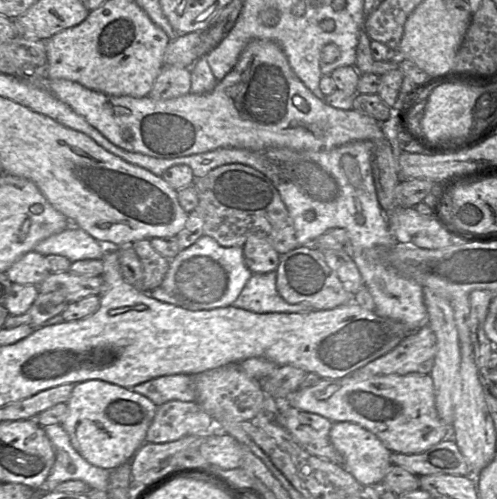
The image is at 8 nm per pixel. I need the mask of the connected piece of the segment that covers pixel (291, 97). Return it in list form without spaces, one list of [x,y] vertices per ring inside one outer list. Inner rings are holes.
[[[256,39],[251,41],[240,54],[238,61],[232,68],[232,70],[221,81],[217,83],[217,85],[211,92],[205,94],[188,93],[186,95],[173,99],[154,100],[149,96],[145,96],[142,98],[134,98],[130,96],[110,96],[85,88],[79,83],[73,81],[64,79],[48,79],[46,75],[41,79],[29,81],[34,81],[40,84],[60,101],[67,104],[75,113],[82,116],[90,125],[97,129],[115,146],[128,152],[140,153],[155,158],[176,158],[181,156],[189,156],[193,154],[212,151],[218,148],[239,148],[252,151],[262,151],[269,148],[289,148],[295,151],[317,152],[329,150],[356,140],[379,140],[386,136],[386,134],[388,134],[388,128],[390,127],[390,125],[383,125],[374,118],[361,114],[354,109],[342,110],[334,108],[332,106],[329,106],[326,102],[323,102],[322,100],[317,98],[295,75],[281,47],[276,42],[271,40]]]

